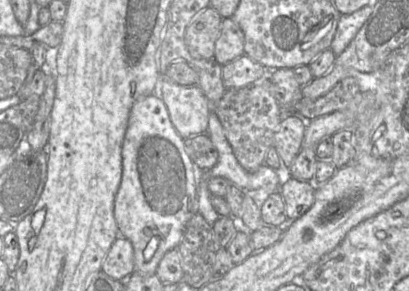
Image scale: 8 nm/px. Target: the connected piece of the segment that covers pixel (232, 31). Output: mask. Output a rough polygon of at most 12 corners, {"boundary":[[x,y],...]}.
{"boundary":[[224,17],[214,60],[224,65],[244,53],[245,37]]}

